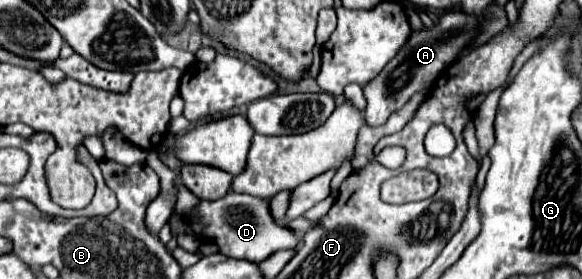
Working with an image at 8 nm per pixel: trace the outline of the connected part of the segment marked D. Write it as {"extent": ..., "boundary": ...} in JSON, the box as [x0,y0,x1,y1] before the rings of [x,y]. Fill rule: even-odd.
{"extent":[188,191,302,263],"boundary":[[[228,191],[218,201],[200,201],[194,215],[188,217],[192,223],[202,225],[202,239],[212,241],[218,245],[218,251],[232,259],[244,259],[250,263],[262,263],[276,251],[284,249],[298,249],[302,243],[296,233],[286,227],[284,223],[278,223],[274,215],[270,215],[270,203],[266,199],[258,199],[244,193]]]}

